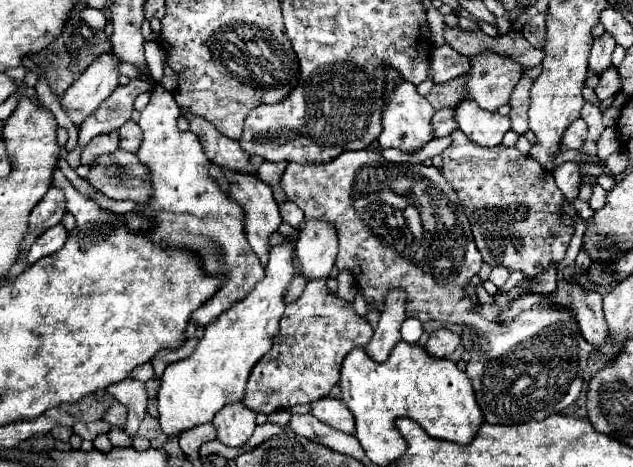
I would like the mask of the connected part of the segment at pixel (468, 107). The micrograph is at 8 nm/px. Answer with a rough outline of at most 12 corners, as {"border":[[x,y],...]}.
{"border":[[473,99],[455,107],[459,129],[483,147],[495,147],[511,119],[485,111]]}

